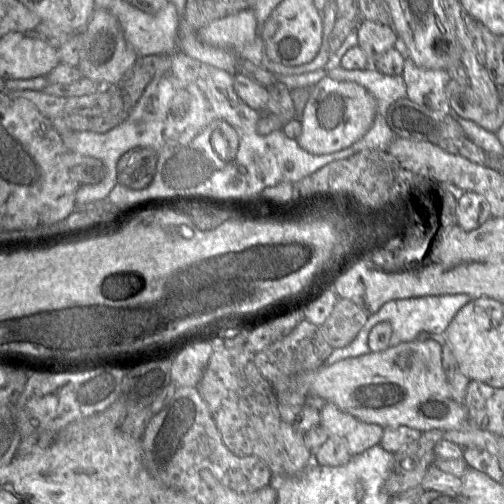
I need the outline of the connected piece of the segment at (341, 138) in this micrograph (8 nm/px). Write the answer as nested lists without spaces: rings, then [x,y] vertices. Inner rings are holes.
[[[326,74],[311,88],[301,116],[301,134],[296,141],[301,148],[315,155],[342,150],[369,130],[375,114],[376,100],[363,86],[349,81],[337,81]]]

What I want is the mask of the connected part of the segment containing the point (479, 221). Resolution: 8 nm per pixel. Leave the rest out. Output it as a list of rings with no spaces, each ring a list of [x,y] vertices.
[[[473,191],[464,192],[456,207],[457,225],[466,231],[477,229],[491,217],[487,199]]]

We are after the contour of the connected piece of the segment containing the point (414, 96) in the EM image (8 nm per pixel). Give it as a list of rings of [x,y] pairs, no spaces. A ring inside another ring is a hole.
[[[406,56],[402,76],[410,100],[433,111],[452,113],[445,91],[451,79],[447,70],[419,67]]]

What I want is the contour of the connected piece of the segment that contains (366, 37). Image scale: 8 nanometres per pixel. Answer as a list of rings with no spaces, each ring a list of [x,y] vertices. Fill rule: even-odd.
[[[361,20],[358,28],[358,46],[365,52],[370,65],[392,47],[400,46],[394,28],[369,20]]]

